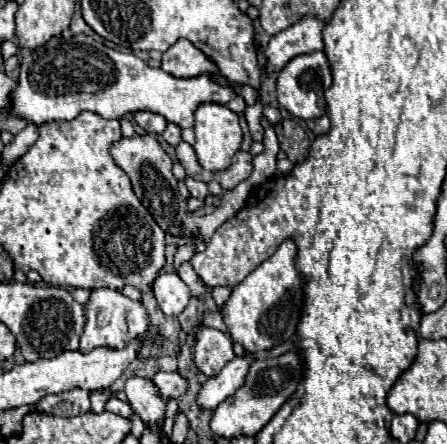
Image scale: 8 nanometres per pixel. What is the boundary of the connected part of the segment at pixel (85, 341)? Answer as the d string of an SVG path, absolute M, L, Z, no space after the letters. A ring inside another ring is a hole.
M100 288L100 290L92 290L90 294L90 302L86 306L86 328L84 334L80 336L80 352L88 354L94 348L112 348L112 350L122 350L126 348L132 340L148 340L152 338L154 346L162 346L166 344L166 338L162 332L150 334L150 316L144 308L142 302L134 302L130 298L126 298L122 292L118 290L108 290L108 288Z

